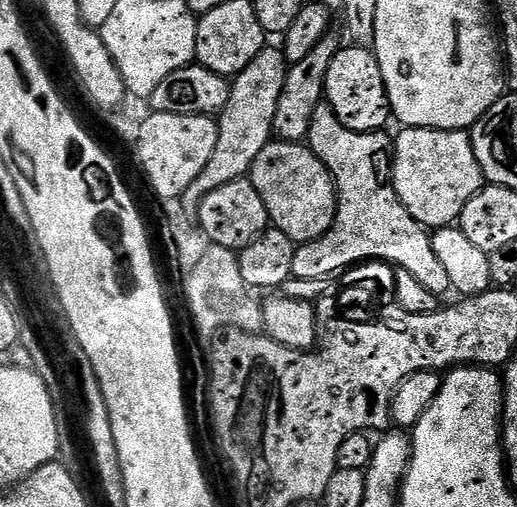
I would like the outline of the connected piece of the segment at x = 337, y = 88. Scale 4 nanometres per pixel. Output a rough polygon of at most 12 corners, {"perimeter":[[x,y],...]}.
{"perimeter":[[341,46],[325,100],[346,129],[393,113],[372,47]]}

